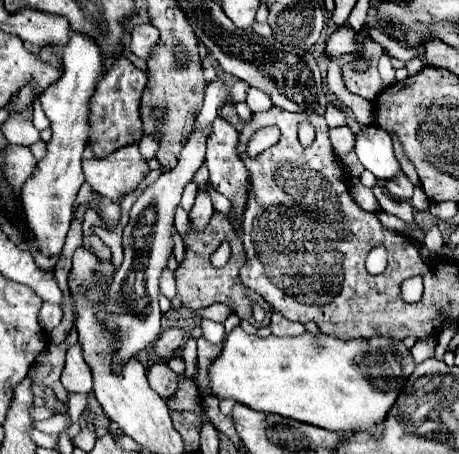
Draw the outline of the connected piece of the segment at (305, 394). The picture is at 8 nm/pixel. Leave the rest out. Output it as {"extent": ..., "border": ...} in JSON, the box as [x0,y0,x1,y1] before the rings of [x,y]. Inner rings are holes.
{"extent":[208,326,416,438],"border":[[[240,326],[234,328],[226,342],[222,354],[212,362],[208,374],[216,398],[232,398],[246,404],[252,410],[280,414],[298,422],[306,422],[332,432],[366,432],[374,438],[382,438],[384,422],[394,406],[398,394],[402,392],[406,380],[412,376],[416,364],[410,348],[402,340],[374,336],[374,338],[354,338],[340,340],[324,332],[304,332],[300,336],[268,336],[258,338],[246,334]]]}

